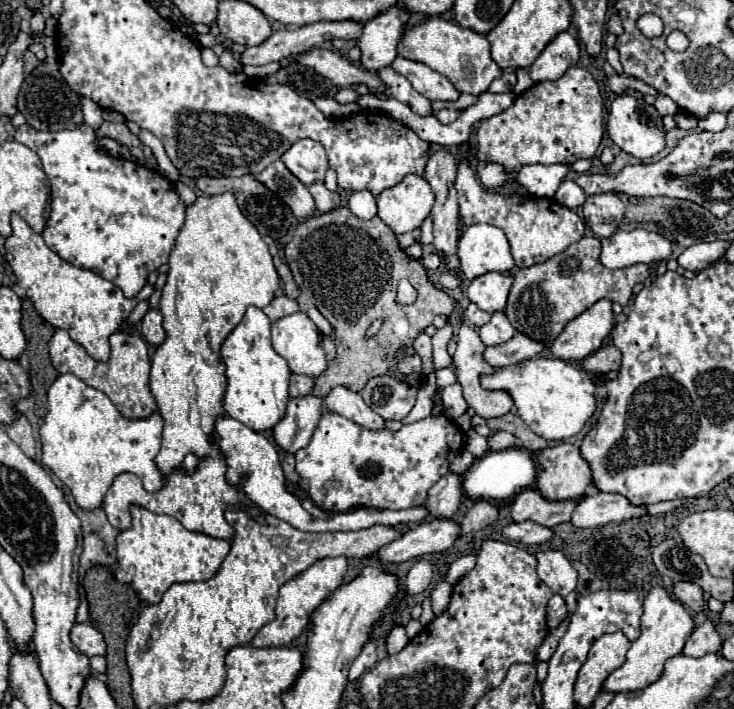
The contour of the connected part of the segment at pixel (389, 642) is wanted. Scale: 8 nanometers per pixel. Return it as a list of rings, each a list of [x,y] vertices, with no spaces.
[[[394,625],[390,629],[390,633],[386,635],[386,651],[388,655],[394,655],[394,653],[400,653],[408,643],[408,637],[406,637],[406,629],[404,627],[398,627]]]

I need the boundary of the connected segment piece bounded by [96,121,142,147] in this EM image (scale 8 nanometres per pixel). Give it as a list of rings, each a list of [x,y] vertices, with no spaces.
[[[104,121],[100,125],[100,129],[96,131],[96,137],[98,139],[110,137],[110,139],[116,139],[118,143],[122,143],[126,147],[140,147],[142,145],[140,139],[136,135],[132,135],[124,123],[108,123],[108,121]]]

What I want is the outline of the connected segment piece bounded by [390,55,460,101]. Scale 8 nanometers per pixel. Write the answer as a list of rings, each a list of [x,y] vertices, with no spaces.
[[[398,55],[390,67],[396,73],[404,75],[410,81],[410,85],[418,93],[428,97],[430,101],[438,101],[438,99],[440,101],[456,101],[460,97],[460,93],[454,89],[454,85],[446,77],[432,71],[424,63],[416,63],[416,61],[410,61],[410,59],[404,59]]]

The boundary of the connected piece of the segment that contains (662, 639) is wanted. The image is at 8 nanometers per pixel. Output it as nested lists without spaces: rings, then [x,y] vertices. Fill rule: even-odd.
[[[656,585],[650,589],[650,593],[644,599],[644,615],[642,615],[642,633],[640,637],[630,645],[626,663],[610,673],[610,677],[604,681],[604,691],[638,691],[652,683],[656,683],[664,671],[664,663],[682,653],[684,643],[688,635],[694,631],[694,617],[690,611],[670,595],[664,587]]]

